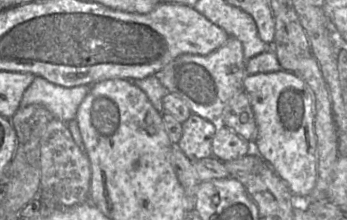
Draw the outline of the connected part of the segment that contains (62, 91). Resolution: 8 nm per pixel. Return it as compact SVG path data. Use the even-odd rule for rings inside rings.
M36 77L25 90L21 107L38 104L63 123L75 121L77 110L91 86L65 88Z

